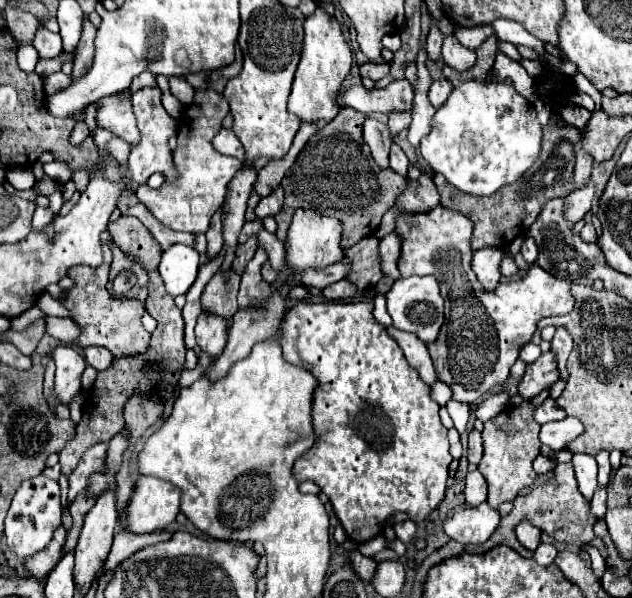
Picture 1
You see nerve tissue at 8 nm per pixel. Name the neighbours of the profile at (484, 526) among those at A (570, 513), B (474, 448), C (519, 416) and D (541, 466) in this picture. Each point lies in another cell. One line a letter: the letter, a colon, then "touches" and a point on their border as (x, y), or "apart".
A: touches (492, 535)
B: apart
C: touches (491, 505)
D: apart

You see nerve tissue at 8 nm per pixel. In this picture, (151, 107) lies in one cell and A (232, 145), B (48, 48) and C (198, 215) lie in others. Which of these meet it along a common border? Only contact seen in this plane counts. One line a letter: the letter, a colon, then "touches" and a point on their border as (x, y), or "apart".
A: apart
B: apart
C: touches (176, 169)

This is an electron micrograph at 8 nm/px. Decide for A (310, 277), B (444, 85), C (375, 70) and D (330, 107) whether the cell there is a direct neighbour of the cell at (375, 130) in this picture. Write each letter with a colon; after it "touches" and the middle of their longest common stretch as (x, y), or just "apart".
A: apart
B: apart
C: apart
D: apart

